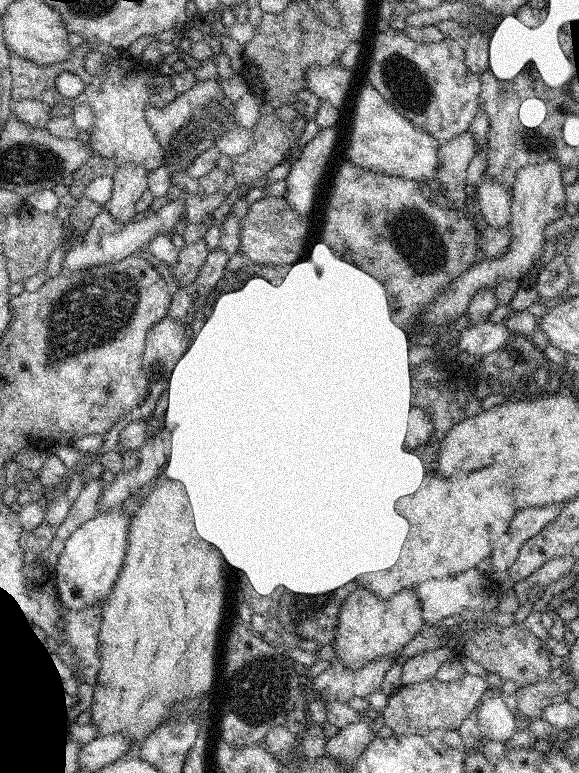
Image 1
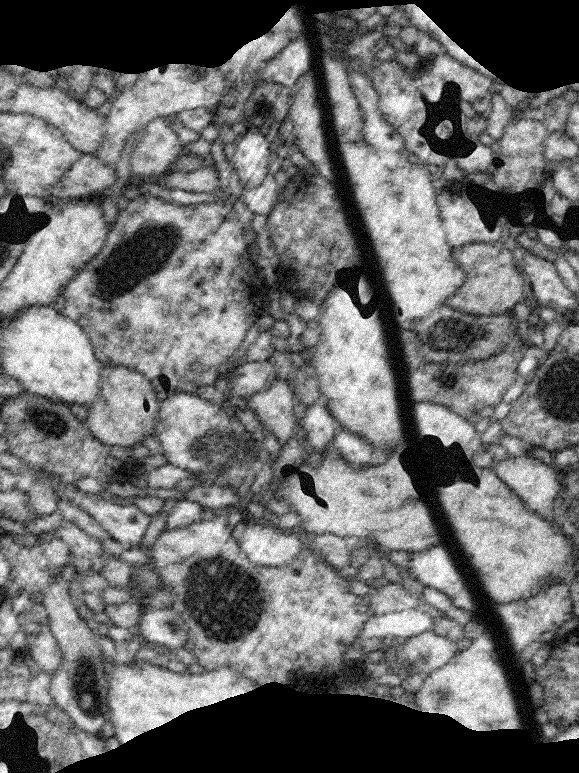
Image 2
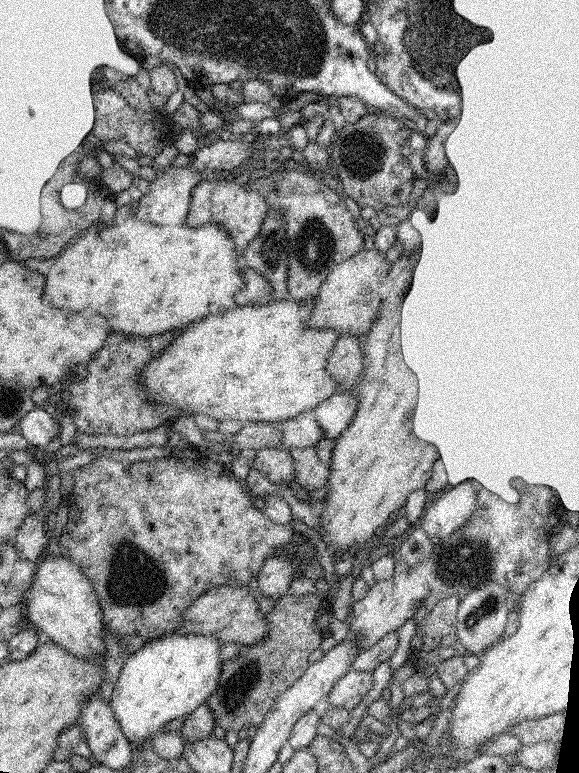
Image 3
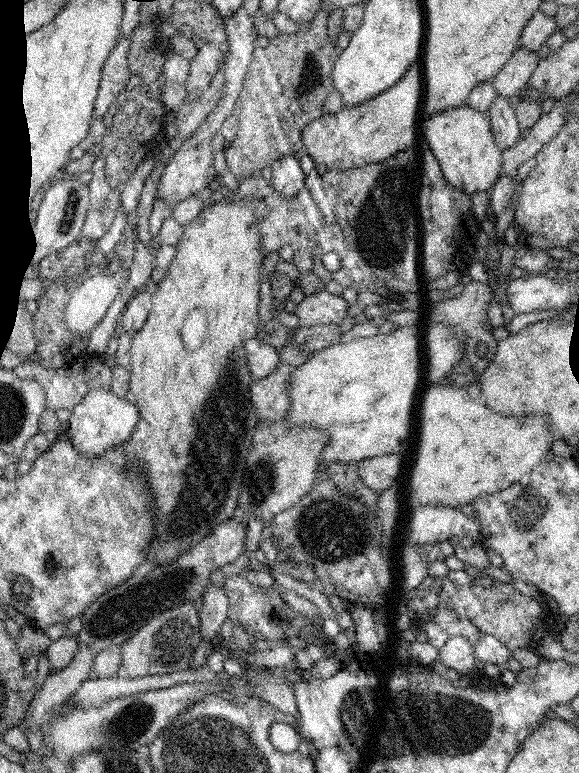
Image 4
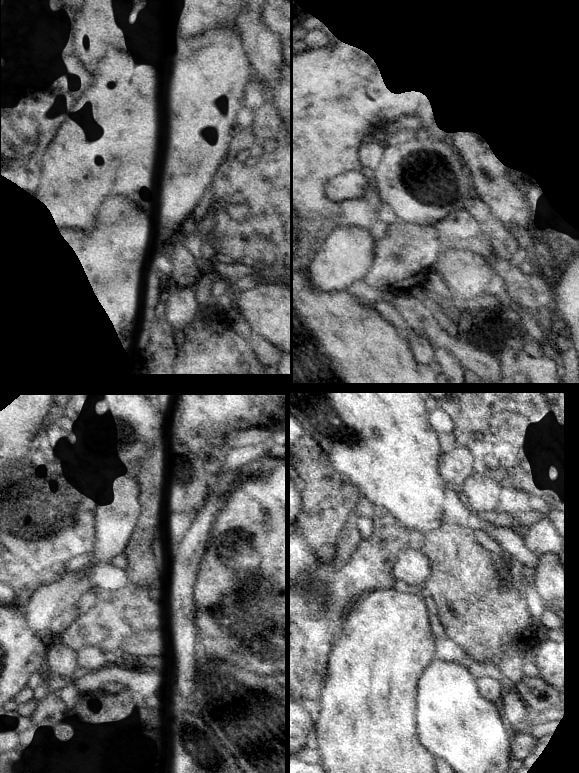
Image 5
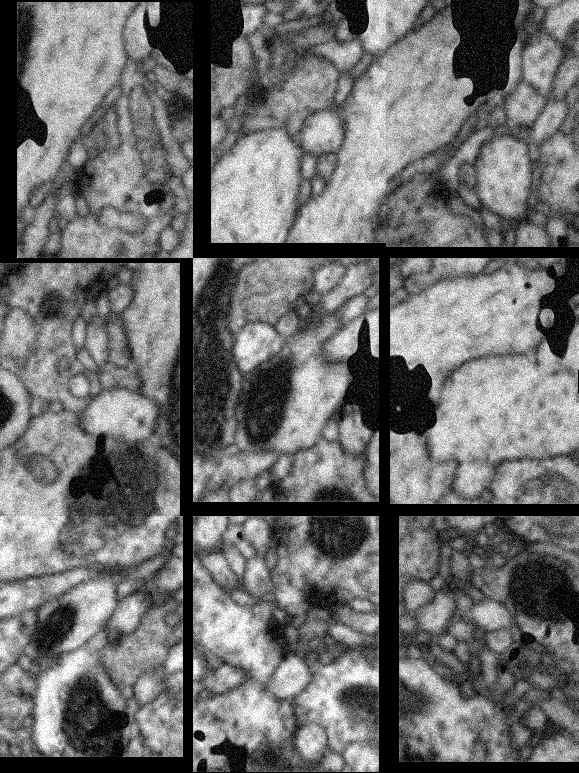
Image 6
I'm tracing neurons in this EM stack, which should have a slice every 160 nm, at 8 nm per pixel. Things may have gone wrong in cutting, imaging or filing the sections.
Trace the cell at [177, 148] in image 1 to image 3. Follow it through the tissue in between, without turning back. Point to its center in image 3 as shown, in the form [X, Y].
[300, 771]

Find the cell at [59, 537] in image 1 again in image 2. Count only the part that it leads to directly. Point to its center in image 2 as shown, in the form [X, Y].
[391, 597]

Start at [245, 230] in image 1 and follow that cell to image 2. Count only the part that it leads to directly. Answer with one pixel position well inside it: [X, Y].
[125, 411]

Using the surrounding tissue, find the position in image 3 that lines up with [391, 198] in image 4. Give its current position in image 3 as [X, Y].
[169, 556]

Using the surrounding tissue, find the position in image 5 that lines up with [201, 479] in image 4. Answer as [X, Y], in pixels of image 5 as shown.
[227, 677]

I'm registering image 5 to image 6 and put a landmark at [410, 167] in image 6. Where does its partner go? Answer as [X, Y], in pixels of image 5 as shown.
[314, 652]

